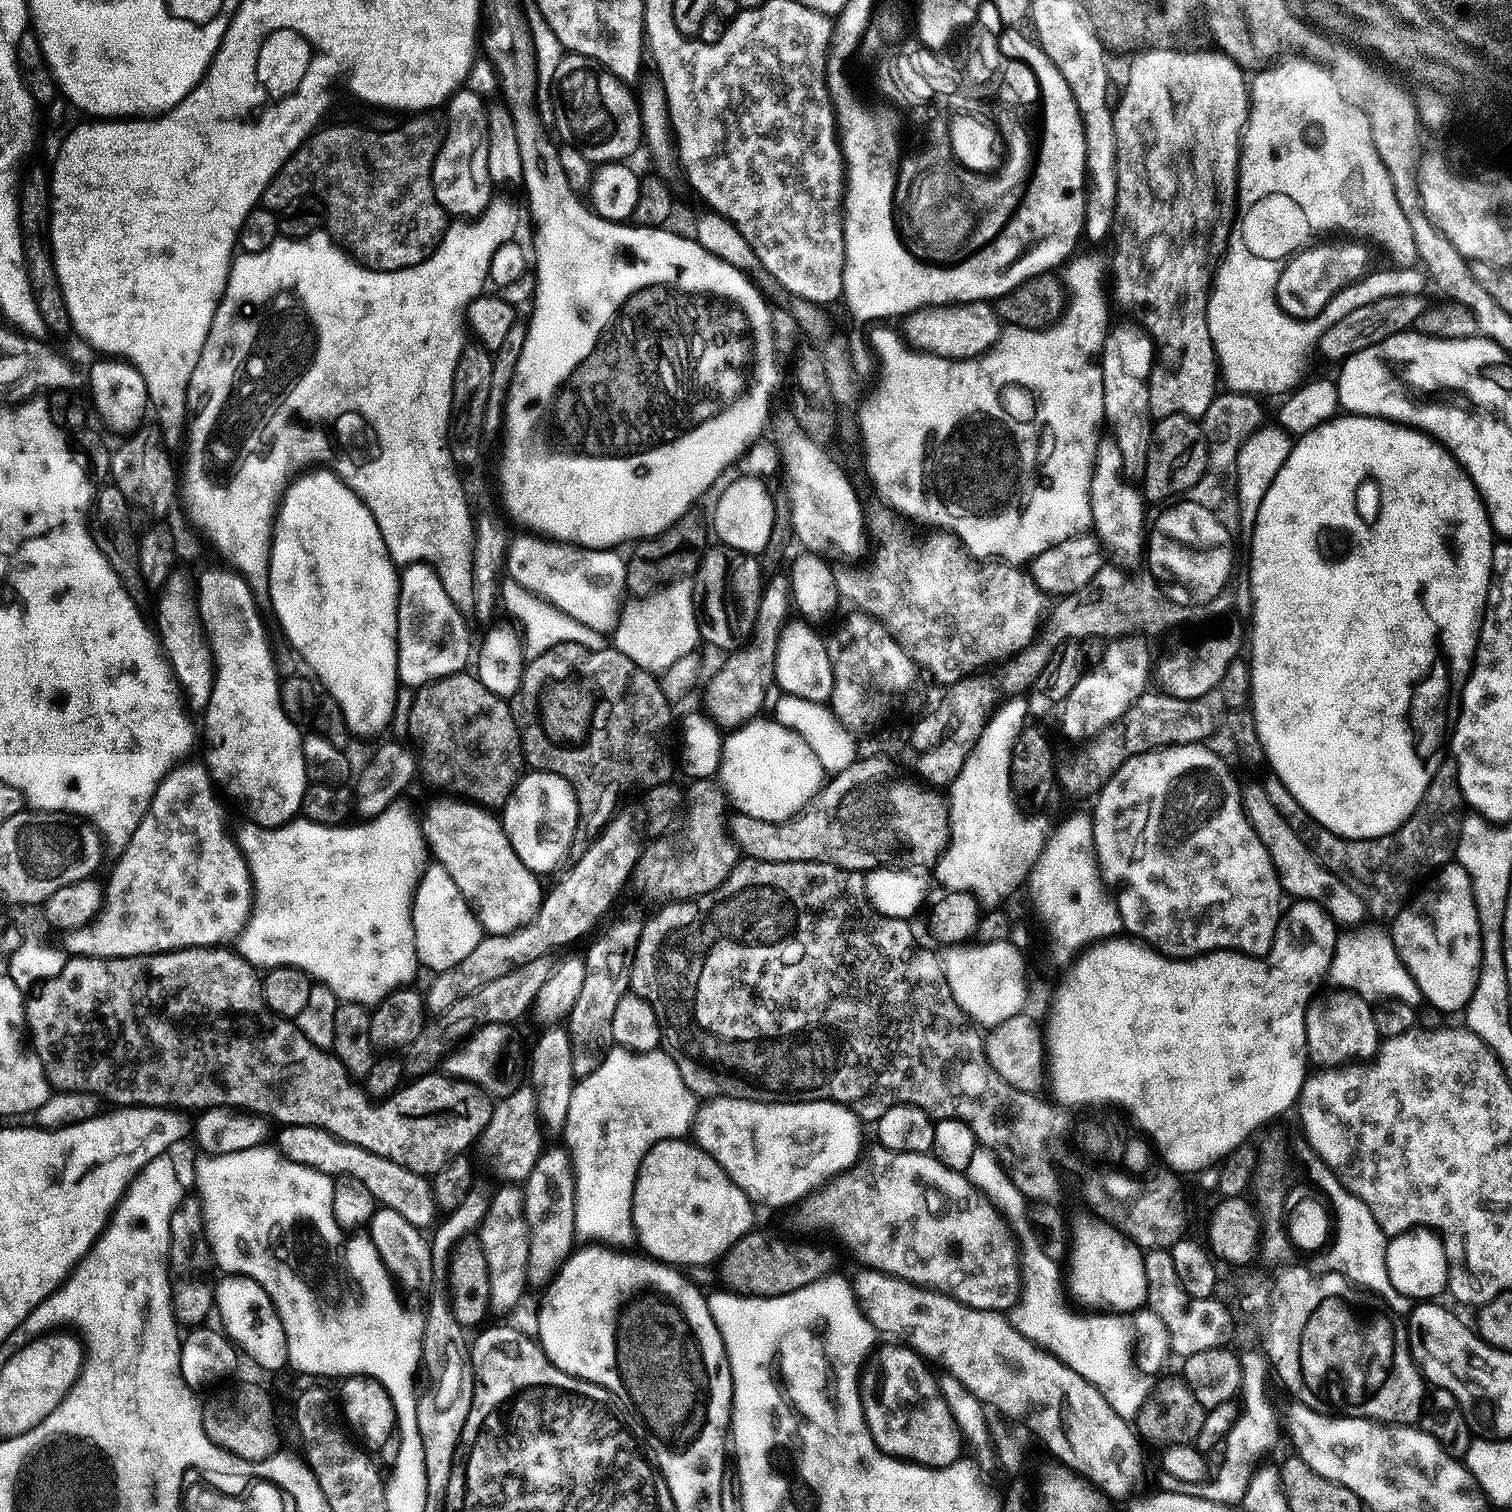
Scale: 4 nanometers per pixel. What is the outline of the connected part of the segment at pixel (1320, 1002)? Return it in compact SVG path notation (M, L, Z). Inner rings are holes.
M1331 991L1325 996L1317 995L1306 1010L1308 1058L1316 1066L1338 1066L1347 1058L1367 1057L1375 1051L1378 1044L1373 1005L1357 992Z

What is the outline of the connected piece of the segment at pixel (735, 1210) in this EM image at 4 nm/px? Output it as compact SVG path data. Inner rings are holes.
M683 1138L677 1140L658 1141L645 1157L641 1160L640 1169L637 1172L637 1178L634 1182L633 1190L633 1226L636 1228L636 1238L639 1247L644 1247L649 1257L659 1260L668 1266L684 1266L680 1264L712 1264L715 1265L725 1252L731 1250L739 1240L753 1231L752 1224L752 1208L753 1201L741 1190L736 1183L726 1174L726 1170L722 1170L722 1166L718 1166L718 1162L714 1162L714 1158L710 1154L706 1154L691 1139Z

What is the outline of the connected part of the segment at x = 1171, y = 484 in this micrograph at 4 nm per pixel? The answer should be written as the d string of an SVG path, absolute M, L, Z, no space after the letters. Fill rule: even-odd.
M1175 414L1155 421L1147 448L1147 464L1140 481L1141 493L1149 503L1162 502L1178 494L1183 495L1204 476L1207 471L1208 448L1198 422Z

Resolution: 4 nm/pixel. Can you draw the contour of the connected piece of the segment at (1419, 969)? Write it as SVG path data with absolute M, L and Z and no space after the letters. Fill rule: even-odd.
M1445 864L1431 880L1432 885L1425 892L1417 891L1390 921L1390 935L1421 997L1443 1014L1459 1013L1474 994L1486 940L1480 936L1474 890L1464 866Z

